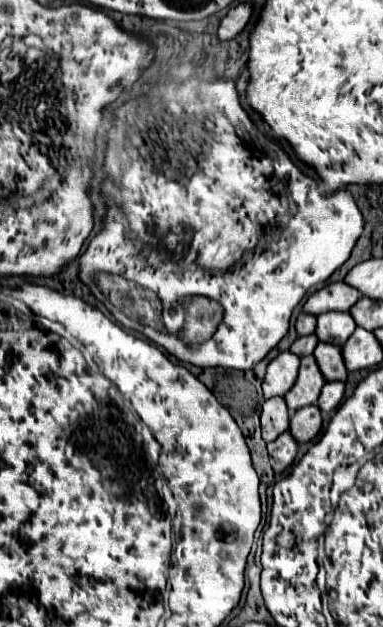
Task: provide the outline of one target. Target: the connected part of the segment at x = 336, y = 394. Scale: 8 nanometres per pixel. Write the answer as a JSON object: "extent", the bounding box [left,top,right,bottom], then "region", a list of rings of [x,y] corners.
{"extent":[317,383,345,413],"region":[[[325,383],[323,389],[321,389],[317,407],[319,407],[323,413],[333,411],[333,409],[341,403],[343,393],[345,393],[345,385],[343,385],[343,383]]]}

